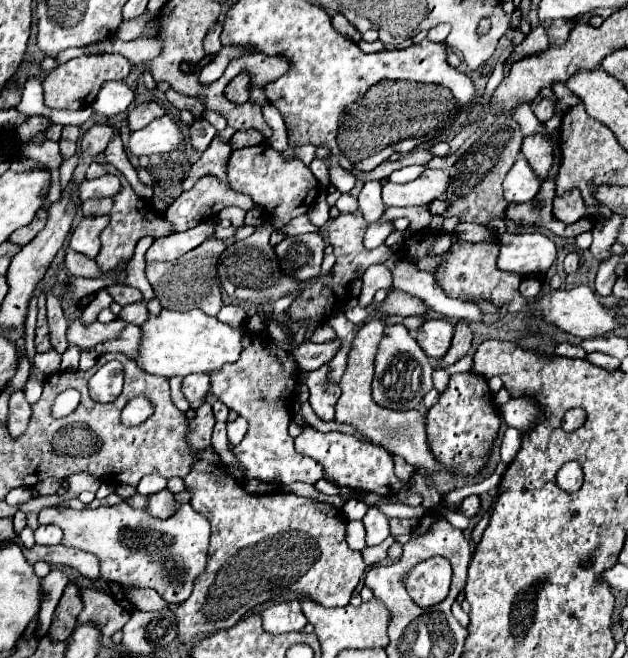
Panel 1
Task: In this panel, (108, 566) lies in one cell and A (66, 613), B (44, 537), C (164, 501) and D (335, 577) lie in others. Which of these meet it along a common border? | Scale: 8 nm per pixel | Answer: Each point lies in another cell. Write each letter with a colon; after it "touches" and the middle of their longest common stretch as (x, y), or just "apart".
A: apart
B: touches (57, 526)
C: touches (160, 518)
D: touches (206, 552)

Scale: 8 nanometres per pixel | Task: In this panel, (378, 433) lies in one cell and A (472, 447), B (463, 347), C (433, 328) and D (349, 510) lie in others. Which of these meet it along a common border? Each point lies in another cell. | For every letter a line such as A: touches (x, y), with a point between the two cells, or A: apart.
A: touches (429, 446)
B: apart
C: apart
D: apart

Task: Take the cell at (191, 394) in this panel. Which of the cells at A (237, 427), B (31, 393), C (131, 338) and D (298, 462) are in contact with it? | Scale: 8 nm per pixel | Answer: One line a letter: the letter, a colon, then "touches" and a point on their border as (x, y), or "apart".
A: apart
B: apart
C: apart
D: touches (209, 382)

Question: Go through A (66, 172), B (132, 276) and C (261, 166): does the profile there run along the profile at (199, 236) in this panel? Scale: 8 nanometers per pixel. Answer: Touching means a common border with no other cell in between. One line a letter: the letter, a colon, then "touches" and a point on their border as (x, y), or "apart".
A: apart
B: touches (147, 250)
C: apart

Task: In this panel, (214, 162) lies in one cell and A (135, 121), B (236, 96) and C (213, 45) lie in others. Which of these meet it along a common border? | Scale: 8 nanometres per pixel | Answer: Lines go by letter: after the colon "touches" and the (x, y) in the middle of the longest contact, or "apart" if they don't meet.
A: apart
B: apart
C: apart

